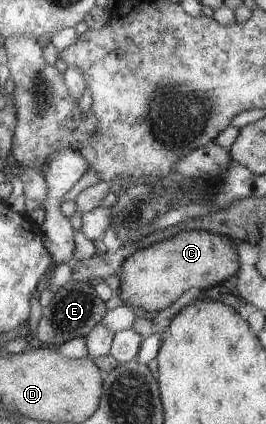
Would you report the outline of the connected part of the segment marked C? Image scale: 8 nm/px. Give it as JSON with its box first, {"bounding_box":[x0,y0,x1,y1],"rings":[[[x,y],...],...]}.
{"bounding_box":[118,230,241,316],"rings":[[[190,230],[179,232],[169,239],[137,250],[121,265],[123,275],[118,295],[124,305],[129,306],[137,316],[141,316],[143,313],[151,316],[157,311],[171,307],[183,295],[183,292],[194,294],[201,289],[207,290],[215,286],[225,289],[225,281],[236,276],[241,267],[239,266],[239,255],[235,249],[238,243],[239,241],[225,236],[202,232],[201,230]]]}

